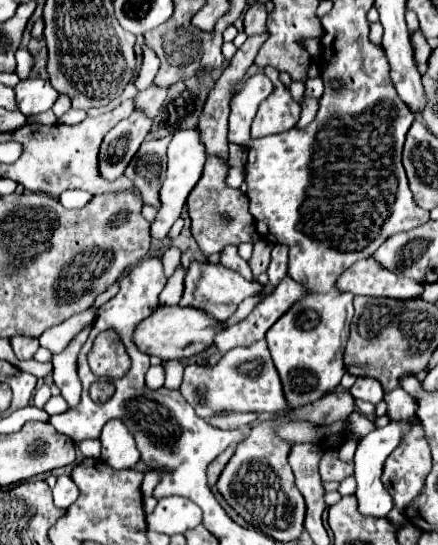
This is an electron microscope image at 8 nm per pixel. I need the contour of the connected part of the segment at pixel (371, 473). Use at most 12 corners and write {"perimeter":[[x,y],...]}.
{"perimeter":[[389,422],[361,438],[355,452],[357,504],[385,518],[393,500],[381,482],[387,456],[409,430]]}

